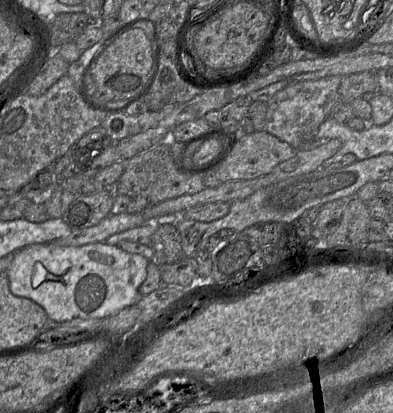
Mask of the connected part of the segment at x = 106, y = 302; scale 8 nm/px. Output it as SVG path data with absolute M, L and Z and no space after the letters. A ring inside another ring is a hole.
M105 241L82 246L36 243L16 251L6 273L10 291L14 295L28 298L39 304L46 311L49 320L65 322L75 318L103 319L136 304L142 297L139 287L146 279L148 264L149 260L143 255L127 252L117 244L109 244Z

